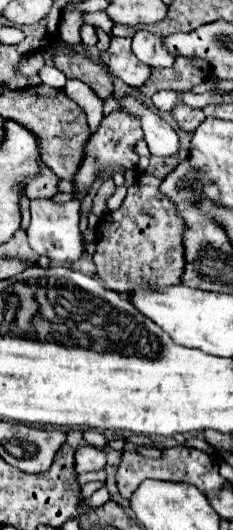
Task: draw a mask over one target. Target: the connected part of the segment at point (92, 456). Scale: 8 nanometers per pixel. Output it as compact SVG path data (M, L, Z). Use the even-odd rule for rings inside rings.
M82 444L76 450L76 472L92 472L92 470L102 470L106 466L106 454L100 448Z

